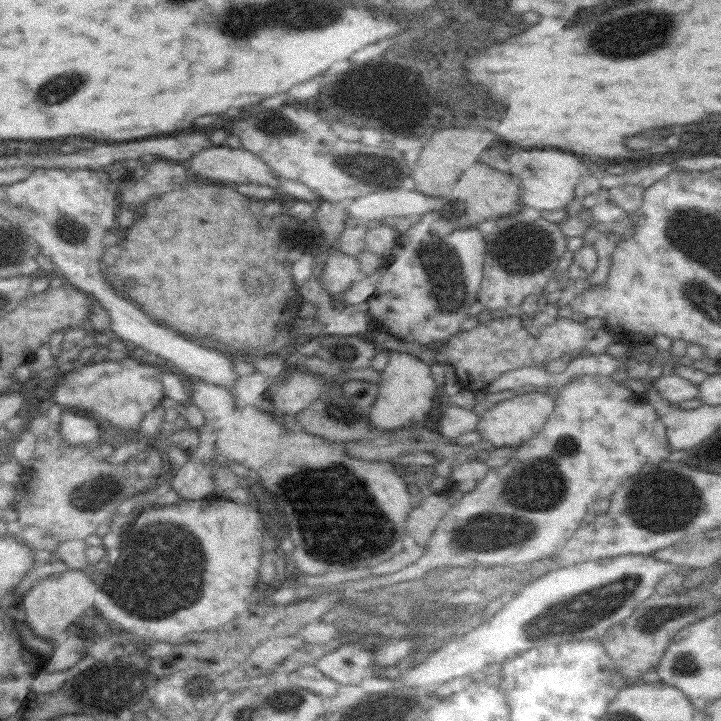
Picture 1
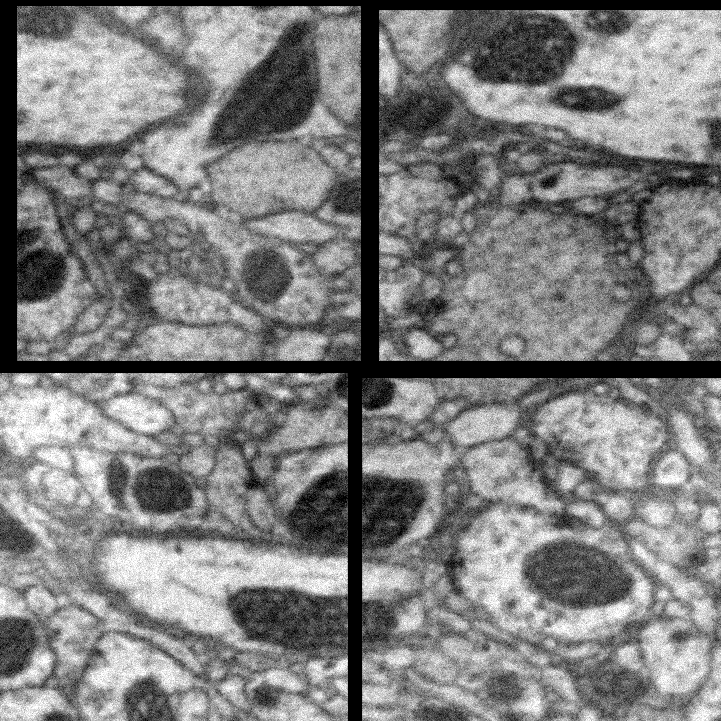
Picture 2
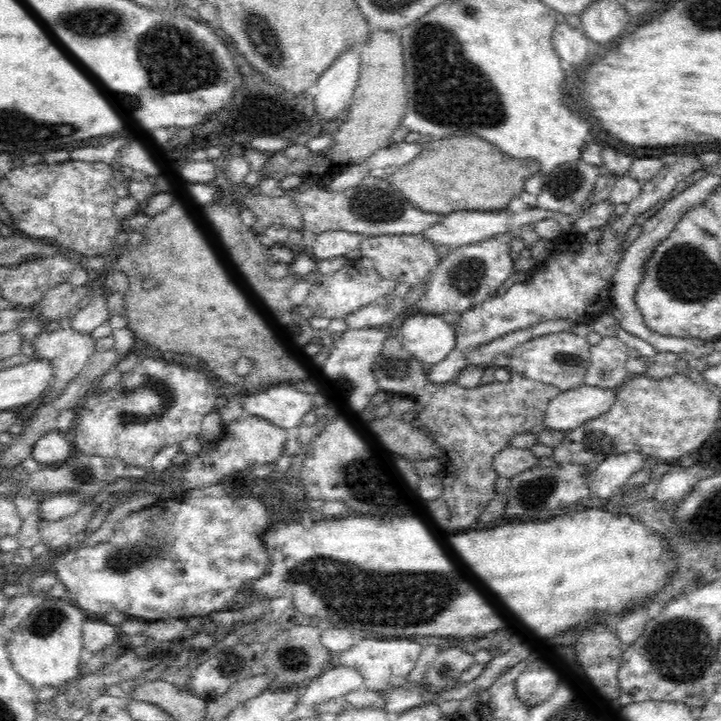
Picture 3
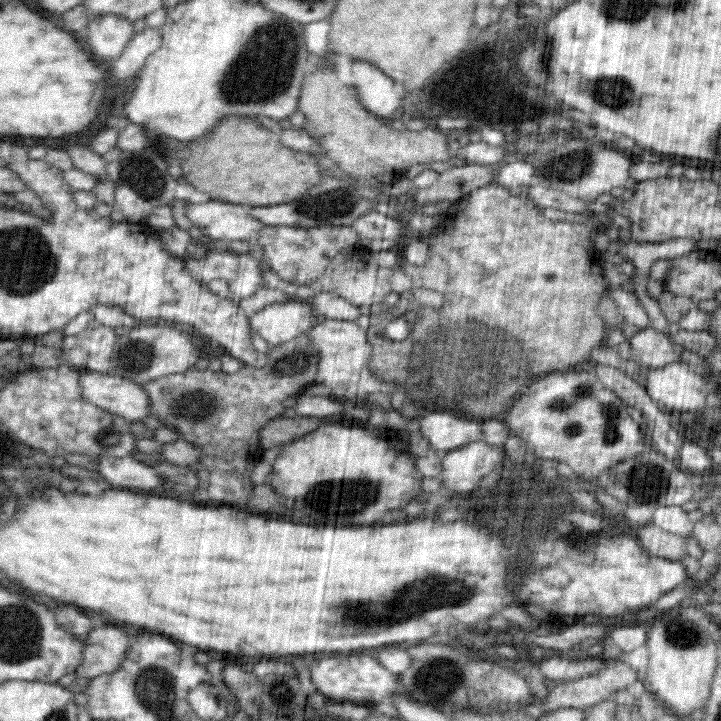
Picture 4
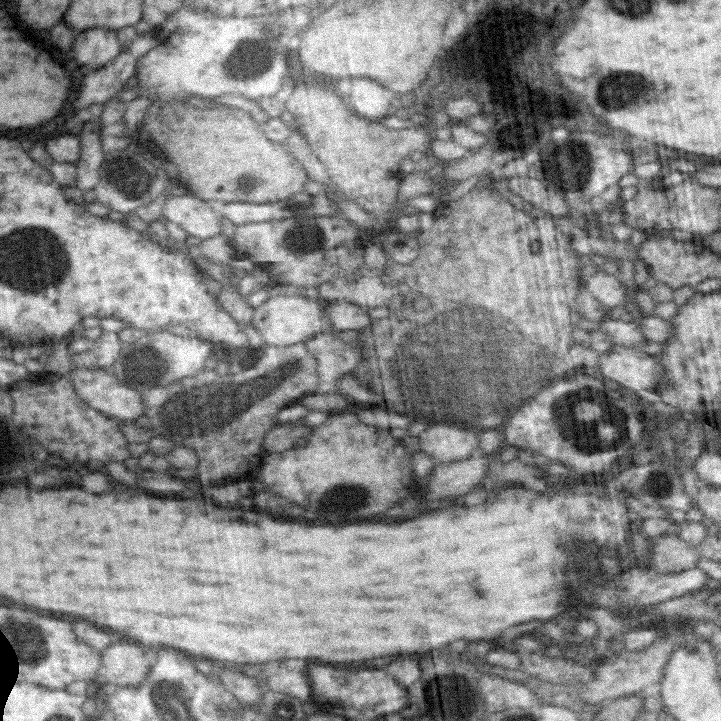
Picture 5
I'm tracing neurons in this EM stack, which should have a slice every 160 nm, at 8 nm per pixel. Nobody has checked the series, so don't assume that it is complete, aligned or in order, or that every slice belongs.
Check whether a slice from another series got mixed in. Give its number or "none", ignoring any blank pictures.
none

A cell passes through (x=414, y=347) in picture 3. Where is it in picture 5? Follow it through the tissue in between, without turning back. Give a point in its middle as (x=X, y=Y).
(x=284, y=320)

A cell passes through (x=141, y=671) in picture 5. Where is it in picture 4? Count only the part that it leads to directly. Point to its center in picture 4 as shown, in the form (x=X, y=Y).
(x=104, y=650)

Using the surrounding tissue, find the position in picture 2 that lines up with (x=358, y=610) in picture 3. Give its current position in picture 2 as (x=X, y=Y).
(x=377, y=639)

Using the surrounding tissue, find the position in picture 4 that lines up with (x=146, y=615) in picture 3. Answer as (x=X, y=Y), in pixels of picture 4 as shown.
(x=581, y=621)

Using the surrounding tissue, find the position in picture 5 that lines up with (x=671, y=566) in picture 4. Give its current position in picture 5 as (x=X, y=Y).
(x=682, y=570)

